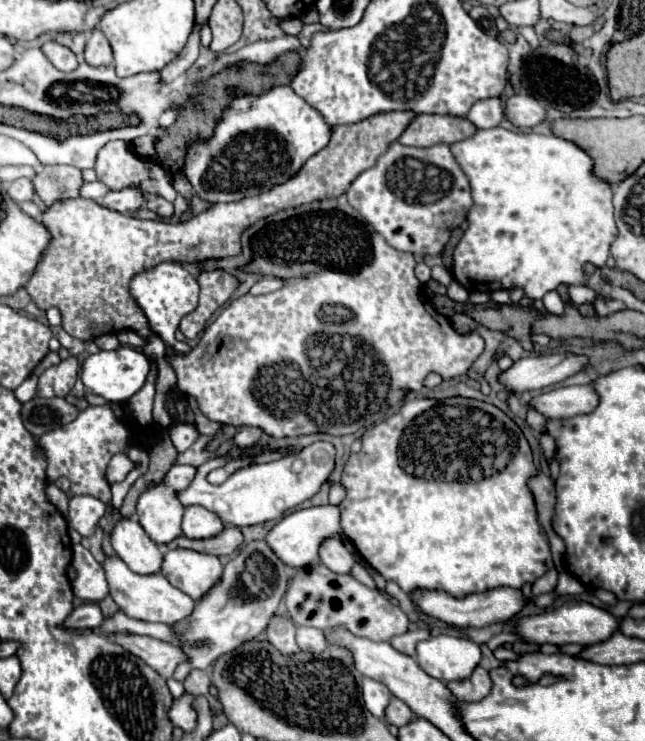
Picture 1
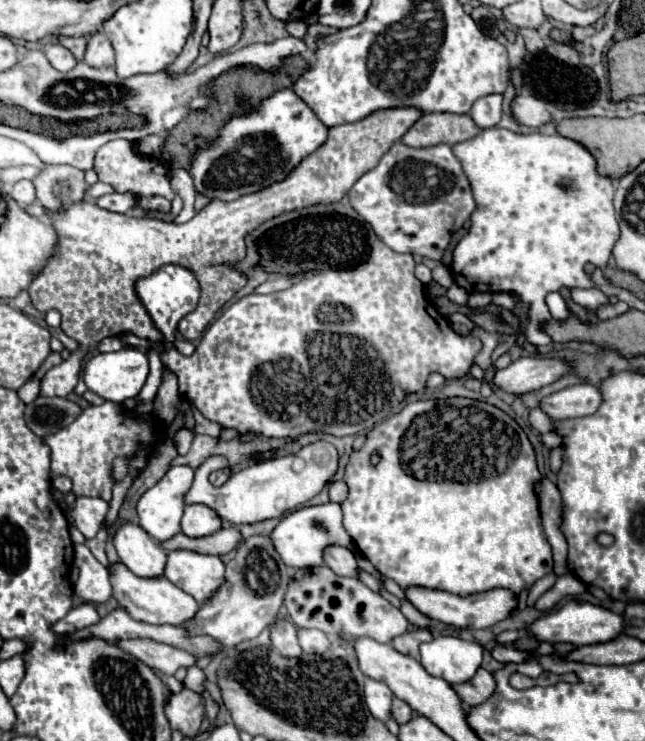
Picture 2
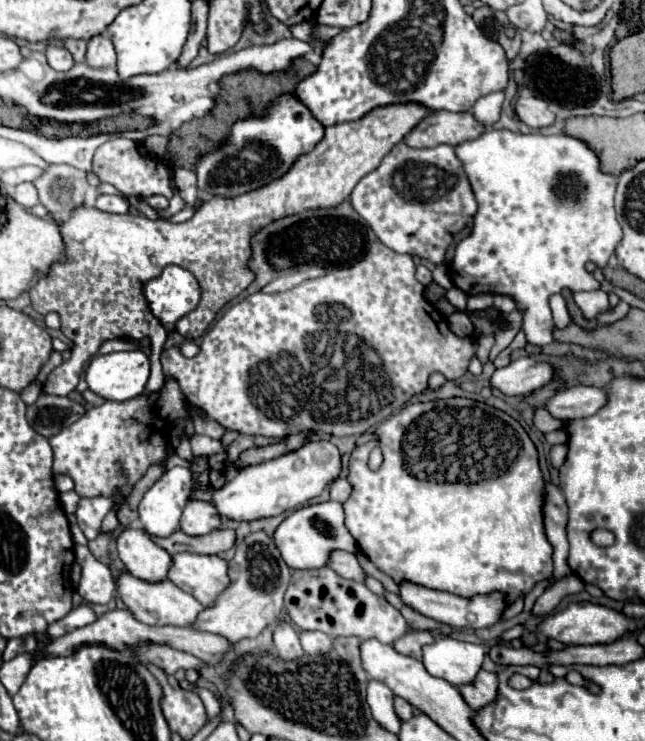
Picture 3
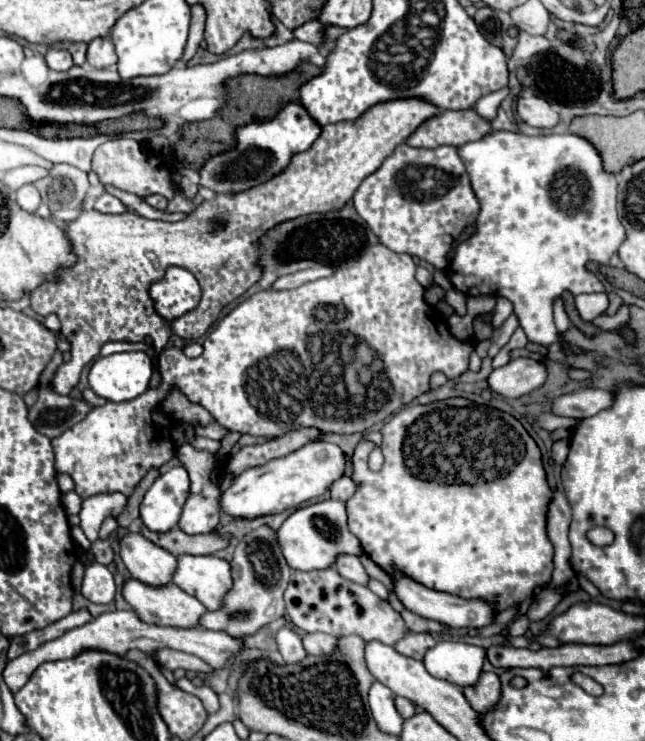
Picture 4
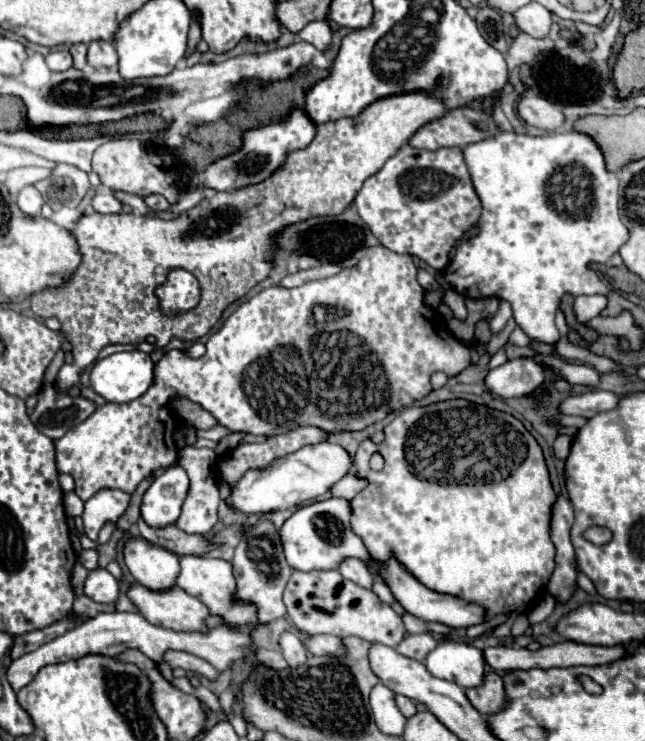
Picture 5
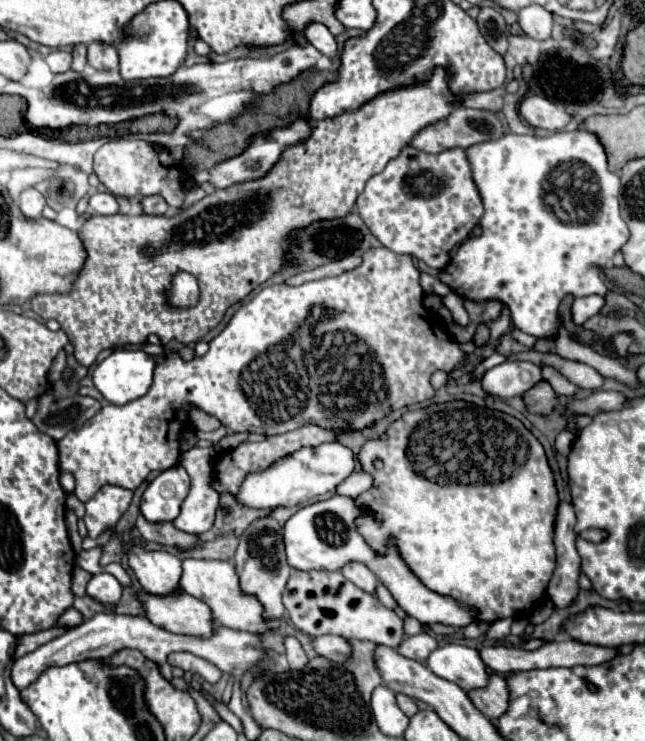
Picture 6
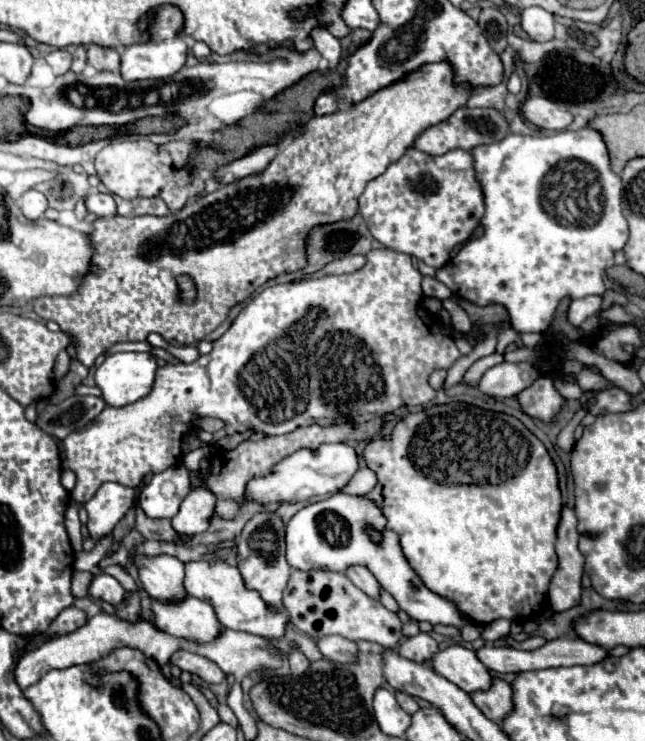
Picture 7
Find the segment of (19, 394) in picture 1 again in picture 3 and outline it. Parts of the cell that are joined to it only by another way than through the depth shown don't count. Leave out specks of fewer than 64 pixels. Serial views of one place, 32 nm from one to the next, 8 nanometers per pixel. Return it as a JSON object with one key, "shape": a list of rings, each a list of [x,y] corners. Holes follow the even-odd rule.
{"shape":[[[36,380],[26,390],[20,394],[26,405],[32,405],[39,397],[41,392],[41,384]]]}

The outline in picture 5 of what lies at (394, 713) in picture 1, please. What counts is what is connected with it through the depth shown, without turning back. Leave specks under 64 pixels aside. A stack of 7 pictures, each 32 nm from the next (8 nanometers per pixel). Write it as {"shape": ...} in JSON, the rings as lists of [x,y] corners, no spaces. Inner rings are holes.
{"shape":[[[396,696],[396,704],[398,704],[400,712],[402,712],[406,718],[410,718],[410,716],[416,714],[416,704],[414,704],[412,700],[408,700],[406,696]]]}

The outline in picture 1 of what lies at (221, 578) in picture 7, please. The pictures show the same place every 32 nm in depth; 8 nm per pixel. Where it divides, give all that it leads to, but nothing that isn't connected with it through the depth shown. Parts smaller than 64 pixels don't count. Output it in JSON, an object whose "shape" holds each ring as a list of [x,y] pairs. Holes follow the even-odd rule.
{"shape":[[[168,550],[164,554],[164,564],[162,564],[162,574],[168,578],[168,582],[194,600],[200,600],[212,584],[220,582],[220,572],[222,564],[218,556],[210,554],[200,554],[194,550]]]}

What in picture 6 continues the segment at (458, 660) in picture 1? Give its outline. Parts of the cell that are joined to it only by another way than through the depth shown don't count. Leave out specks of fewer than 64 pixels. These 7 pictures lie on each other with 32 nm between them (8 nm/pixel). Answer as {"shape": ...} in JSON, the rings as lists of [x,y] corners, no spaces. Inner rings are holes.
{"shape":[[[446,644],[434,650],[428,658],[428,668],[436,676],[458,684],[464,692],[484,688],[490,676],[480,660],[478,650],[462,644]]]}

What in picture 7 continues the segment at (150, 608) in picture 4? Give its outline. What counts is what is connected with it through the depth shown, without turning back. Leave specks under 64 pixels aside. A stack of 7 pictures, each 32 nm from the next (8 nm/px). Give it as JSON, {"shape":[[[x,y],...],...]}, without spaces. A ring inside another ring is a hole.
{"shape":[[[192,596],[176,604],[154,600],[152,610],[160,630],[196,644],[208,644],[208,640],[216,640],[216,636],[220,636],[220,628],[224,628],[220,620],[216,620],[212,606]]]}

